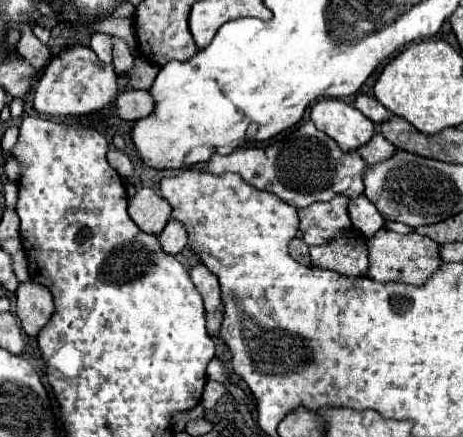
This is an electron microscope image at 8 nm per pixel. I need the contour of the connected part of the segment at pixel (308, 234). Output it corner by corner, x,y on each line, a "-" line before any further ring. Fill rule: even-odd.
336,195
332,201
316,203
316,205
310,205
310,207
300,209
302,241
306,245
310,245
310,247
312,245
326,245
326,243
334,241
336,237
340,237
340,233
350,231
352,229
352,223
350,223
350,217
348,217
348,203
350,203
350,197

